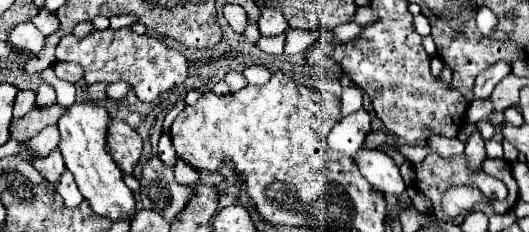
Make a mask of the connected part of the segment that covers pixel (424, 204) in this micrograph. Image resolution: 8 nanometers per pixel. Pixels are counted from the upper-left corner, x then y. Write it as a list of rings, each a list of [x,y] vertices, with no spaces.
[[[410,187],[407,189],[407,195],[419,212],[425,214],[432,212],[433,208],[431,200],[424,196],[421,192]]]

